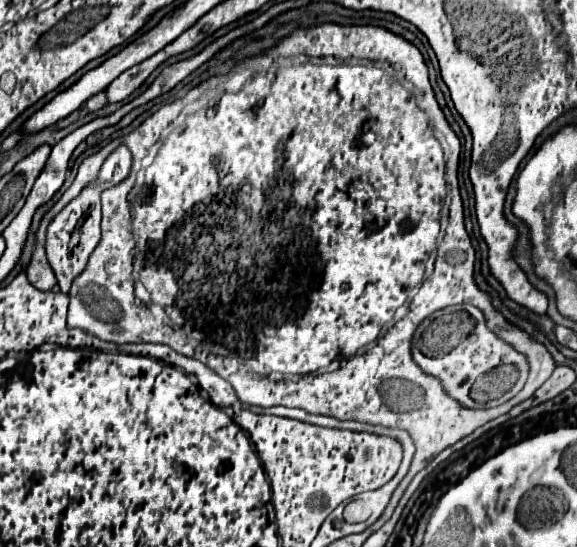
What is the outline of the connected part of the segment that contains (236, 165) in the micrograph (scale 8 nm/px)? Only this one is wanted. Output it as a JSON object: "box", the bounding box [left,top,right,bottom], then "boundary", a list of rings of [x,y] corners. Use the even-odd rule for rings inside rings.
{"box":[26,22,556,530],"boundary":[[[326,22],[326,24],[318,24],[318,26],[312,26],[312,28],[296,28],[296,30],[294,30],[294,32],[292,32],[292,34],[288,34],[288,36],[286,36],[286,38],[282,38],[282,40],[280,40],[280,42],[278,42],[278,44],[276,44],[276,46],[274,46],[274,48],[272,48],[272,50],[268,50],[268,52],[262,52],[262,54],[258,54],[258,56],[254,56],[254,57],[250,57],[250,58],[246,58],[246,59],[244,59],[244,60],[242,60],[242,61],[239,61],[239,62],[236,62],[236,63],[235,63],[235,64],[234,64],[234,65],[233,65],[233,66],[232,66],[232,68],[231,68],[231,69],[230,69],[230,71],[229,71],[229,72],[228,72],[228,73],[227,73],[227,74],[226,74],[226,75],[225,75],[225,76],[222,76],[222,77],[220,77],[220,76],[216,76],[216,75],[214,75],[214,76],[212,76],[212,77],[210,77],[210,78],[209,78],[209,79],[207,79],[207,80],[205,80],[205,81],[203,81],[203,82],[202,82],[202,83],[200,83],[200,84],[199,84],[199,85],[198,85],[198,86],[196,86],[196,87],[194,87],[194,88],[192,88],[192,89],[191,89],[191,90],[190,90],[190,91],[189,91],[189,92],[188,92],[188,93],[187,93],[187,94],[186,94],[186,95],[185,95],[185,97],[184,97],[184,98],[183,98],[183,99],[177,99],[177,100],[175,100],[175,101],[173,101],[173,102],[171,102],[171,103],[166,103],[166,104],[163,104],[163,105],[162,105],[162,106],[161,106],[161,108],[160,108],[160,110],[158,110],[158,112],[154,112],[154,114],[152,114],[152,116],[148,116],[148,118],[146,118],[146,120],[144,120],[144,122],[142,122],[142,124],[140,124],[140,126],[138,126],[138,128],[136,128],[136,130],[134,130],[134,132],[130,132],[130,134],[126,134],[126,136],[122,136],[122,138],[117,138],[117,139],[114,139],[114,140],[112,140],[112,141],[111,141],[111,142],[110,142],[110,143],[108,143],[108,144],[107,144],[107,145],[105,145],[105,146],[104,146],[104,148],[102,148],[102,150],[98,150],[98,152],[96,152],[96,154],[90,154],[90,156],[88,156],[88,158],[84,158],[84,160],[82,160],[82,164],[80,164],[80,168],[78,168],[78,174],[76,174],[76,178],[74,178],[74,182],[72,182],[72,186],[70,186],[70,188],[68,188],[68,190],[66,190],[66,192],[64,192],[64,194],[62,194],[62,198],[60,198],[60,200],[58,200],[58,202],[56,202],[56,204],[54,204],[54,206],[52,206],[52,208],[50,208],[50,210],[48,210],[48,212],[46,212],[46,214],[44,214],[44,216],[42,216],[42,220],[40,220],[40,228],[38,228],[38,232],[36,232],[36,246],[34,246],[34,252],[32,252],[32,260],[30,260],[30,264],[28,264],[28,268],[26,268],[26,274],[28,274],[28,280],[30,280],[30,282],[32,282],[32,284],[34,284],[34,286],[38,286],[38,288],[40,288],[40,290],[50,290],[50,288],[54,288],[54,286],[56,286],[56,284],[58,284],[58,282],[56,282],[56,276],[54,276],[54,274],[52,274],[52,268],[50,268],[50,264],[48,264],[48,260],[46,260],[46,252],[45,252],[45,236],[46,236],[46,230],[47,230],[47,227],[48,227],[48,224],[50,224],[50,222],[51,222],[51,221],[52,221],[52,216],[54,216],[54,214],[56,214],[56,212],[58,212],[58,210],[62,210],[62,206],[66,206],[66,204],[68,204],[68,200],[72,200],[72,198],[74,198],[74,196],[76,196],[76,194],[78,194],[78,192],[80,192],[80,190],[82,190],[82,186],[86,186],[86,184],[88,184],[88,182],[90,182],[90,180],[92,180],[92,178],[94,178],[94,174],[96,174],[96,170],[98,170],[98,168],[100,168],[100,166],[102,166],[102,162],[104,162],[104,158],[106,158],[106,156],[108,156],[108,154],[110,154],[110,152],[112,152],[112,150],[114,150],[114,148],[116,148],[116,146],[118,146],[118,144],[126,144],[126,146],[128,146],[128,148],[130,148],[130,152],[131,152],[131,154],[132,154],[132,158],[133,158],[133,165],[132,165],[132,169],[131,169],[131,172],[130,172],[130,174],[129,174],[129,176],[128,176],[128,177],[127,177],[127,178],[126,178],[126,179],[125,179],[125,180],[124,180],[124,181],[122,181],[122,182],[121,182],[121,183],[120,183],[120,184],[118,184],[118,185],[116,185],[116,186],[114,186],[114,187],[112,187],[112,188],[109,188],[109,189],[107,189],[107,190],[105,190],[105,191],[104,191],[104,192],[103,192],[103,193],[102,193],[102,194],[101,194],[101,206],[102,206],[102,240],[100,240],[100,242],[98,242],[98,246],[96,246],[96,250],[94,250],[94,252],[92,252],[92,254],[90,254],[90,258],[88,258],[88,264],[86,264],[86,268],[84,268],[84,270],[82,270],[82,274],[80,274],[80,276],[76,276],[76,278],[74,278],[74,282],[72,282],[72,288],[70,288],[70,291],[69,291],[69,293],[68,293],[68,296],[70,296],[70,306],[68,306],[68,314],[67,314],[67,326],[68,326],[68,327],[69,327],[69,328],[80,328],[80,330],[84,330],[84,332],[86,332],[86,334],[90,334],[90,336],[96,336],[96,338],[100,338],[100,340],[106,340],[106,342],[114,342],[114,344],[130,344],[130,342],[144,342],[144,336],[146,336],[146,342],[152,342],[152,344],[166,344],[166,346],[170,346],[170,348],[172,348],[172,350],[176,350],[176,352],[180,352],[180,354],[184,354],[184,356],[192,356],[192,358],[196,358],[196,360],[200,360],[200,362],[202,362],[202,364],[204,364],[204,366],[208,366],[208,368],[212,368],[212,374],[216,374],[216,376],[222,376],[222,380],[224,380],[224,382],[226,382],[226,386],[228,386],[228,388],[230,388],[230,394],[234,394],[234,402],[232,402],[232,404],[230,404],[230,400],[228,400],[228,394],[226,394],[226,398],[224,398],[224,400],[222,400],[222,404],[218,404],[218,407],[219,407],[219,408],[223,408],[223,407],[227,407],[227,408],[226,408],[226,409],[225,409],[225,412],[226,412],[226,414],[227,414],[227,415],[228,415],[228,416],[230,416],[230,417],[232,417],[232,406],[233,406],[233,405],[236,405],[236,403],[238,403],[238,400],[240,400],[240,402],[244,402],[244,404],[254,404],[254,406],[264,406],[264,408],[268,408],[268,406],[278,406],[278,404],[280,404],[280,406],[290,406],[290,408],[304,408],[304,410],[306,410],[306,412],[310,412],[310,414],[324,414],[324,416],[334,416],[334,418],[338,418],[338,420],[356,420],[356,422],[368,422],[368,424],[378,424],[378,426],[388,426],[388,428],[402,428],[402,430],[406,430],[406,432],[408,432],[408,434],[410,434],[410,436],[412,436],[412,440],[414,440],[414,446],[416,446],[416,454],[414,454],[414,458],[412,458],[412,466],[410,466],[410,470],[408,470],[408,474],[406,474],[406,476],[404,476],[404,480],[402,480],[402,482],[400,482],[400,484],[398,484],[398,488],[396,488],[396,490],[394,490],[394,494],[392,494],[392,498],[390,498],[390,502],[388,502],[388,506],[386,506],[386,510],[384,510],[384,512],[382,512],[382,516],[380,516],[380,518],[378,518],[378,520],[382,520],[382,522],[380,522],[380,524],[378,524],[378,526],[376,526],[376,522],[374,522],[374,524],[372,524],[372,530],[376,530],[376,528],[380,528],[380,526],[382,526],[382,524],[384,524],[384,522],[386,522],[386,520],[388,520],[388,518],[390,518],[390,514],[392,514],[392,510],[394,510],[394,508],[396,508],[396,504],[398,504],[398,500],[400,500],[400,496],[402,496],[402,492],[404,492],[404,490],[406,490],[406,486],[408,486],[408,484],[410,484],[410,480],[412,480],[412,478],[414,478],[414,474],[416,474],[416,472],[420,472],[420,470],[422,470],[422,468],[424,468],[424,466],[426,466],[426,464],[428,464],[428,462],[430,462],[430,460],[432,460],[432,458],[434,458],[434,456],[436,456],[436,454],[440,454],[440,452],[442,452],[442,450],[444,450],[444,448],[446,448],[446,446],[450,446],[450,444],[454,444],[454,442],[458,442],[458,440],[460,440],[460,438],[464,438],[464,436],[468,436],[468,434],[472,434],[472,432],[474,432],[474,430],[476,430],[476,428],[480,428],[480,426],[482,426],[482,424],[486,424],[486,422],[488,422],[488,420],[494,420],[494,418],[498,418],[498,416],[500,416],[500,414],[506,414],[506,412],[508,412],[508,410],[510,410],[510,408],[512,408],[512,406],[516,406],[516,404],[520,404],[520,402],[522,402],[522,400],[526,400],[526,398],[530,398],[530,396],[534,396],[534,392],[536,392],[536,390],[538,390],[538,388],[540,388],[540,386],[542,386],[542,384],[544,384],[544,382],[546,382],[546,380],[548,380],[548,376],[550,376],[550,374],[552,374],[552,372],[554,372],[554,368],[556,368],[556,362],[554,362],[554,358],[552,358],[552,354],[550,354],[550,352],[548,352],[548,348],[546,348],[546,346],[544,346],[544,344],[542,344],[542,342],[536,342],[536,338],[532,338],[532,336],[530,336],[530,334],[528,334],[528,332],[524,332],[524,330],[522,330],[522,328],[518,328],[518,326],[516,326],[516,324],[512,324],[512,322],[510,322],[510,320],[506,320],[506,318],[504,318],[504,314],[502,314],[502,312],[500,312],[500,310],[498,310],[498,308],[494,308],[494,304],[492,304],[492,296],[490,296],[490,294],[488,294],[488,292],[482,292],[482,290],[480,290],[480,288],[478,288],[478,284],[476,284],[476,278],[474,278],[474,262],[476,262],[476,252],[474,252],[474,246],[472,246],[472,240],[470,240],[470,236],[468,236],[468,232],[466,232],[466,226],[464,226],[464,206],[462,206],[462,198],[460,198],[460,190],[458,190],[458,162],[460,162],[460,140],[458,140],[458,136],[456,136],[456,134],[454,134],[454,130],[452,130],[452,128],[450,128],[450,124],[448,124],[448,122],[446,122],[446,118],[444,118],[444,112],[442,112],[442,108],[440,108],[440,106],[438,106],[438,102],[436,102],[436,98],[434,98],[434,92],[432,92],[432,86],[430,86],[430,80],[428,80],[428,68],[426,68],[426,62],[424,62],[424,58],[422,58],[422,54],[420,54],[420,50],[418,50],[418,48],[416,48],[416,46],[414,46],[414,44],[412,44],[412,42],[408,42],[408,40],[406,40],[406,38],[404,38],[404,36],[400,36],[400,34],[394,34],[394,32],[390,32],[390,30],[386,30],[386,28],[382,28],[382,26],[342,26],[342,24],[334,24],[334,22]],[[328,54],[332,54],[332,56],[338,56],[338,58],[342,58],[342,60],[350,60],[350,58],[372,58],[372,60],[390,60],[390,64],[394,64],[394,69],[393,69],[393,68],[392,68],[392,67],[391,67],[391,66],[389,66],[389,67],[390,67],[390,69],[387,69],[387,70],[384,70],[384,66],[382,66],[382,64],[362,64],[362,62],[358,62],[358,64],[346,64],[346,62],[342,62],[342,61],[340,61],[340,60],[339,60],[339,59],[336,59],[336,58],[334,58],[334,57],[331,57],[331,56],[330,56],[330,57],[325,57],[325,56],[328,56]],[[323,57],[325,57],[325,61],[327,61],[327,63],[328,63],[328,64],[330,64],[330,65],[332,65],[332,66],[335,66],[335,65],[337,65],[337,64],[339,64],[339,63],[340,63],[340,68],[322,68],[322,62],[312,62],[312,61],[314,61],[314,60],[316,60],[316,59],[318,59],[318,58],[323,58]],[[181,113],[182,113],[182,114],[183,114],[183,116],[182,116],[182,117],[181,117],[181,118],[180,118],[180,119],[179,119],[179,121],[182,121],[182,125],[180,125],[180,124],[178,124],[178,123],[179,123],[179,122],[176,122],[176,121],[174,121],[174,122],[173,122],[173,123],[172,123],[172,124],[170,124],[170,122],[172,122],[172,118],[176,118],[176,116],[179,116],[179,115],[180,115],[180,114],[181,114]],[[428,116],[430,116],[430,122],[432,122],[432,126],[434,126],[434,128],[438,128],[438,130],[440,130],[440,132],[442,132],[442,134],[444,134],[444,136],[446,136],[446,142],[448,142],[448,144],[450,144],[450,156],[448,156],[448,155],[449,155],[449,147],[448,147],[448,145],[447,145],[447,144],[446,144],[446,142],[445,142],[445,141],[444,141],[444,142],[442,142],[442,143],[441,143],[441,146],[440,146],[440,142],[438,142],[438,138],[436,138],[436,136],[434,136],[434,134],[432,134],[432,130],[430,130],[430,124],[428,124]],[[141,168],[146,168],[146,176],[144,176],[144,183],[143,183],[143,184],[140,184],[140,190],[138,190],[138,200],[136,200],[136,202],[134,202],[134,204],[132,204],[132,214],[134,214],[134,216],[132,216],[132,218],[130,218],[130,202],[129,202],[129,200],[128,200],[128,197],[129,197],[129,193],[130,193],[130,191],[131,191],[131,189],[132,189],[132,188],[133,188],[133,186],[134,186],[134,185],[135,185],[135,184],[136,184],[136,175],[137,175],[137,173],[138,173],[138,172],[139,172],[139,171],[140,171],[140,170],[141,170]],[[449,206],[450,206],[450,224],[448,224],[448,228],[446,228],[446,236],[444,236],[444,240],[442,240],[442,244],[440,244],[440,246],[438,246],[438,244],[436,244],[436,240],[438,240],[438,234],[440,234],[440,220],[444,220],[444,218],[445,218],[445,220],[446,220],[446,217],[449,217]],[[136,245],[138,245],[138,248],[140,248],[140,252],[142,252],[142,256],[144,256],[144,260],[142,260],[142,262],[154,262],[154,264],[152,264],[152,266],[154,266],[154,274],[148,274],[148,270],[146,270],[146,272],[144,272],[144,268],[142,268],[142,276],[140,276],[140,278],[142,278],[142,282],[144,282],[144,286],[146,286],[146,290],[148,290],[148,292],[150,292],[150,294],[149,294],[149,293],[142,293],[142,296],[143,296],[143,298],[142,298],[142,299],[140,299],[140,298],[136,298],[136,296],[135,296],[135,293],[134,293],[134,280],[132,280],[132,271],[133,271],[133,262],[134,262],[134,258],[135,258],[135,249],[136,249]],[[436,248],[438,248],[438,258],[436,258],[436,268],[434,268],[434,274],[432,274],[432,276],[430,276],[430,278],[426,278],[426,280],[424,280],[424,268],[426,268],[426,260],[428,260],[428,258],[430,258],[430,254],[432,254],[432,252],[436,252]],[[418,286],[420,286],[420,290],[418,290],[418,294],[416,294],[416,296],[414,296],[414,298],[412,298],[412,302],[410,302],[410,312],[408,312],[408,316],[406,316],[406,318],[402,318],[402,320],[400,320],[400,322],[396,322],[396,324],[394,324],[394,326],[392,326],[392,328],[390,328],[390,330],[388,330],[388,332],[386,332],[386,334],[384,334],[384,336],[382,336],[382,338],[380,338],[380,334],[382,334],[382,330],[384,330],[384,326],[386,326],[386,324],[388,324],[388,322],[390,322],[390,320],[394,320],[394,314],[396,314],[396,310],[398,310],[398,308],[400,308],[400,306],[404,306],[404,304],[406,304],[406,302],[408,302],[408,296],[410,296],[410,292],[412,292],[412,290],[416,290],[416,288],[418,288]],[[466,302],[470,302],[470,304],[474,304],[474,306],[480,306],[480,310],[482,310],[482,312],[484,312],[484,314],[486,314],[486,320],[488,320],[488,326],[490,326],[490,328],[492,328],[492,330],[494,330],[494,332],[496,332],[496,334],[498,334],[498,336],[500,336],[500,338],[502,338],[502,340],[506,340],[506,342],[508,342],[508,344],[512,344],[512,346],[514,346],[514,348],[516,348],[516,350],[520,350],[520,352],[524,352],[524,354],[528,354],[528,358],[530,358],[530,366],[532,366],[532,370],[530,370],[530,376],[528,376],[528,382],[526,382],[526,386],[524,386],[524,388],[522,388],[522,390],[520,390],[520,392],[518,392],[518,394],[516,394],[516,396],[514,396],[514,398],[510,398],[510,400],[508,400],[508,402],[504,402],[504,404],[500,404],[500,406],[496,406],[496,408],[484,408],[484,410],[474,410],[474,408],[466,408],[466,406],[462,406],[462,404],[460,404],[460,402],[456,402],[456,398],[452,398],[452,396],[450,396],[450,394],[448,394],[448,392],[446,392],[446,390],[444,390],[444,388],[442,388],[442,386],[440,386],[440,380],[438,380],[438,378],[436,378],[436,376],[432,376],[432,374],[426,374],[426,372],[424,372],[424,370],[422,370],[422,368],[420,368],[420,366],[416,366],[416,362],[414,362],[414,358],[412,358],[412,350],[410,350],[410,348],[412,348],[412,336],[414,336],[414,332],[416,332],[416,328],[418,328],[418,326],[420,326],[420,322],[422,322],[422,320],[426,320],[426,318],[428,318],[428,316],[430,316],[430,314],[434,314],[434,312],[436,312],[436,310],[440,310],[440,308],[446,308],[446,306],[454,306],[454,304],[466,304]],[[374,342],[378,342],[378,344],[376,344],[376,346],[374,346],[374,348],[372,348],[372,350],[368,350],[368,352],[366,352],[366,354],[364,354],[364,356],[356,356],[356,354],[360,354],[360,352],[362,352],[362,350],[366,350],[366,348],[370,348],[370,346],[372,346],[372,344],[374,344]],[[342,358],[348,358],[348,360],[344,360],[344,362],[342,362],[342,366],[340,366],[340,368],[338,368],[338,370],[336,370],[336,372],[326,372],[326,374],[320,374],[320,376],[316,376],[316,378],[314,378],[314,376],[310,376],[310,372],[316,372],[316,370],[318,370],[318,368],[326,368],[326,366],[330,366],[330,364],[332,364],[332,362],[334,362],[334,360],[342,360]]]}

